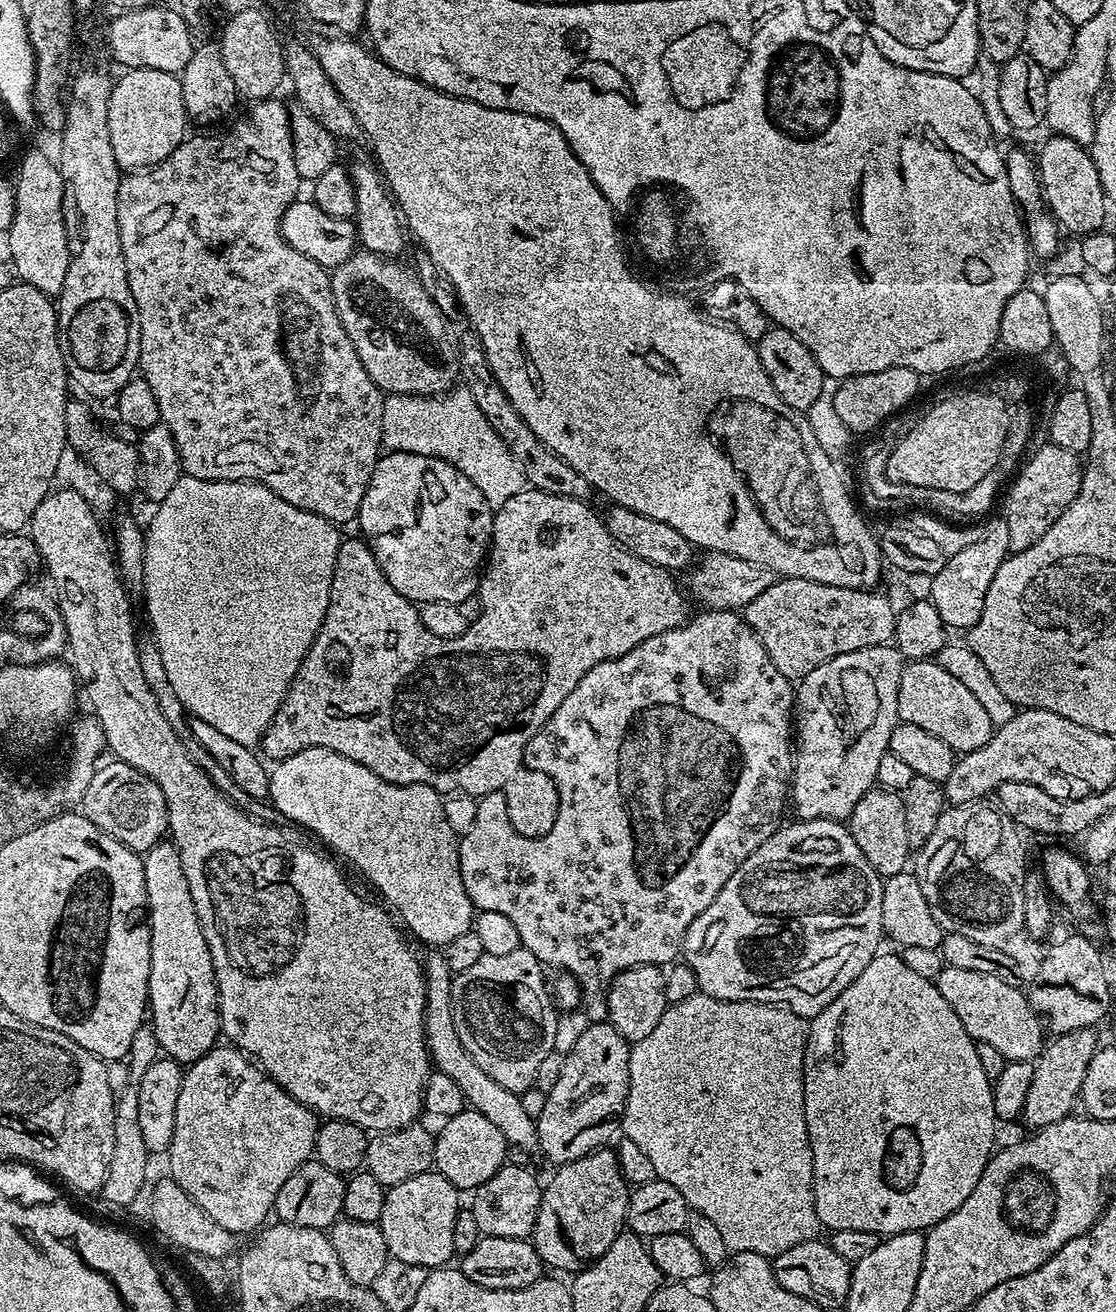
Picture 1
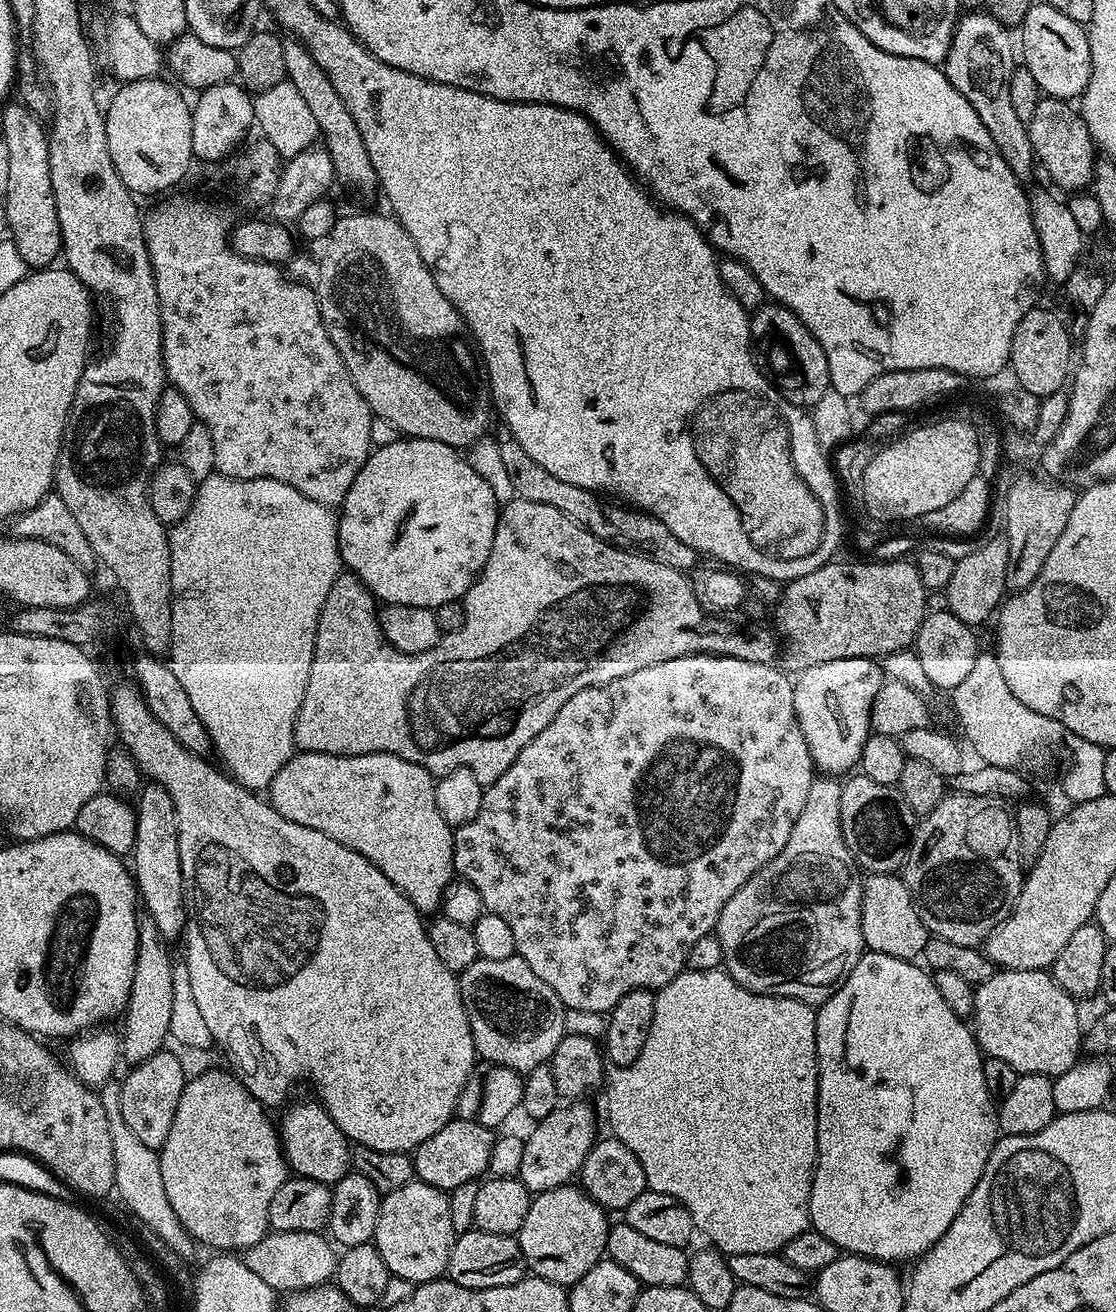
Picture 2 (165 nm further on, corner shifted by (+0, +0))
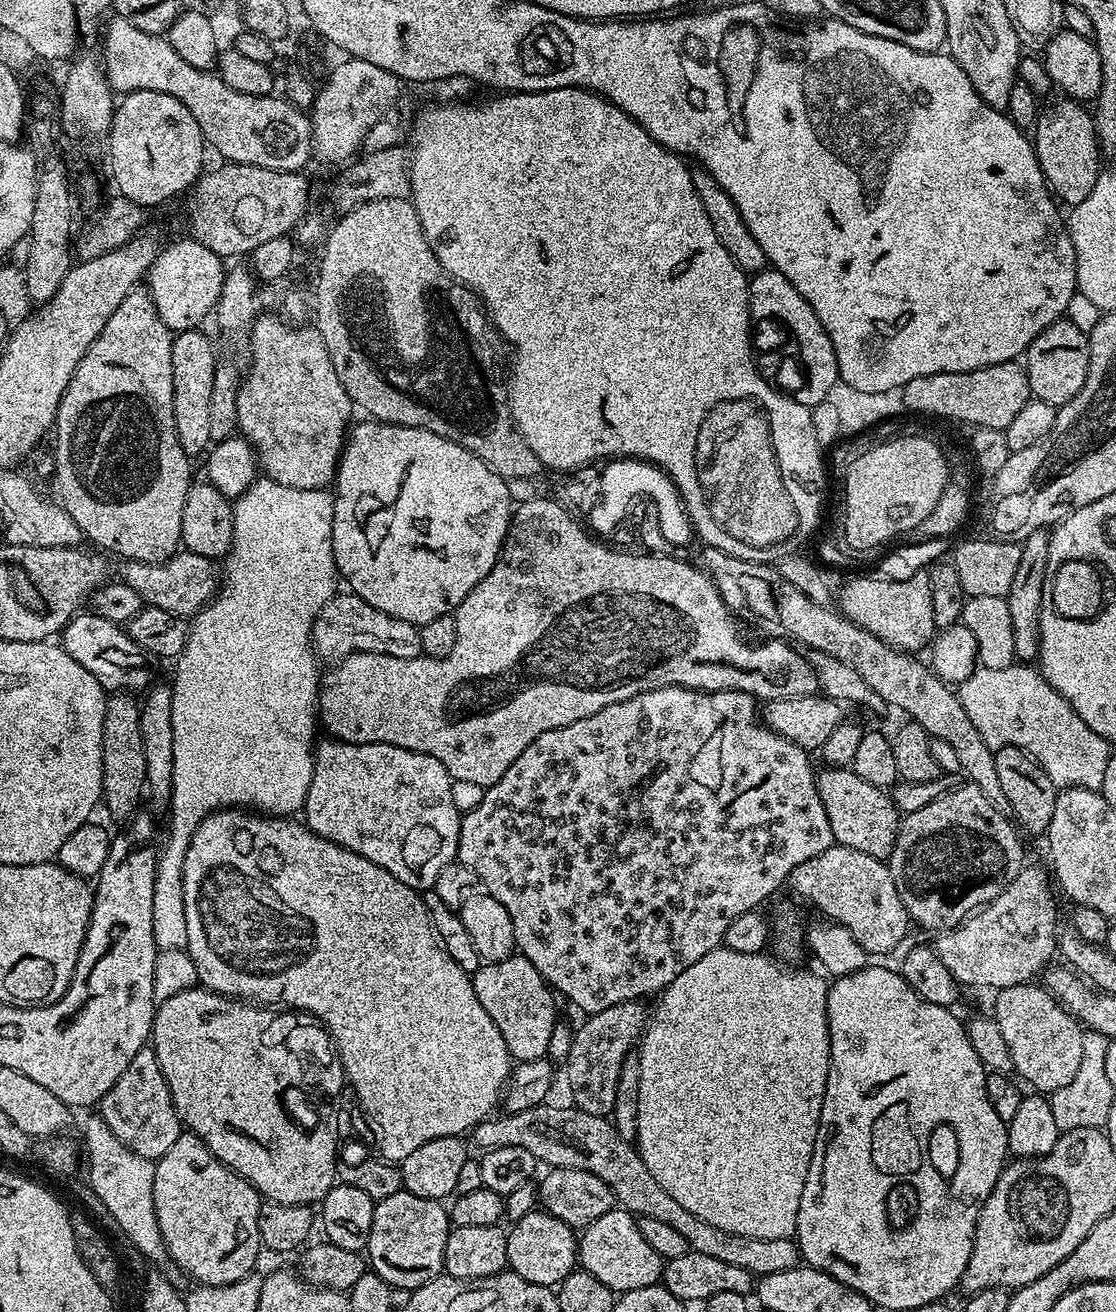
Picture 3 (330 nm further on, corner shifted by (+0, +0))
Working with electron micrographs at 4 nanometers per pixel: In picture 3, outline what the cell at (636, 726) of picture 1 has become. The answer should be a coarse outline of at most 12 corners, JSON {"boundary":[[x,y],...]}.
{"boundary":[[745,692],[534,738],[456,860],[584,1014],[832,847]]}

